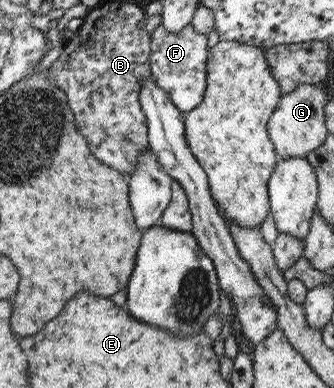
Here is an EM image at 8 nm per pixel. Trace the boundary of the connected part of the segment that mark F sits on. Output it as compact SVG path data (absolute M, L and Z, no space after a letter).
M159 24L149 35L148 62L156 86L180 112L192 110L201 102L207 82L206 35L194 32L192 24L186 24L178 32L166 32Z

